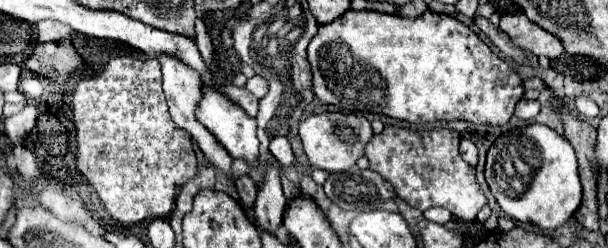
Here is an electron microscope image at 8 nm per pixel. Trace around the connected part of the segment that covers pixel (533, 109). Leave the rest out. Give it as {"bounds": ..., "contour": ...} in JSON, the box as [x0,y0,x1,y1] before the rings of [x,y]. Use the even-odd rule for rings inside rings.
{"bounds":[514,98,540,120],"contour":[[[522,98],[522,100],[518,100],[514,114],[516,114],[518,118],[522,118],[522,120],[530,120],[530,118],[534,118],[538,112],[540,112],[538,100],[526,100],[526,98]]]}

